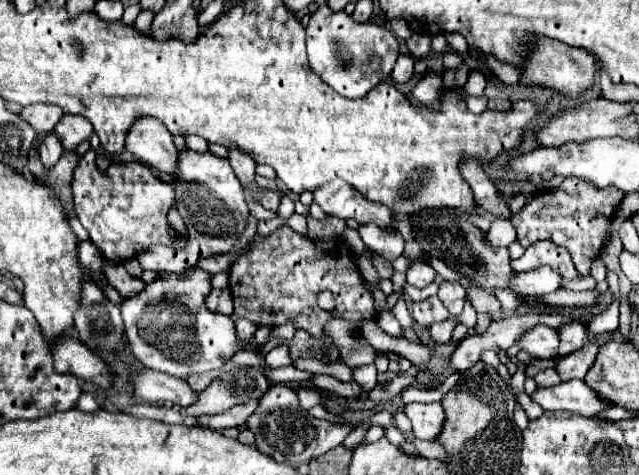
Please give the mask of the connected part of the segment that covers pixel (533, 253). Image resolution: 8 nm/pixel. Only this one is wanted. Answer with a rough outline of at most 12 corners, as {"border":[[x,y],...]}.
{"border":[[537,241],[511,261],[517,273],[543,265],[567,281],[579,277],[569,251]]}

